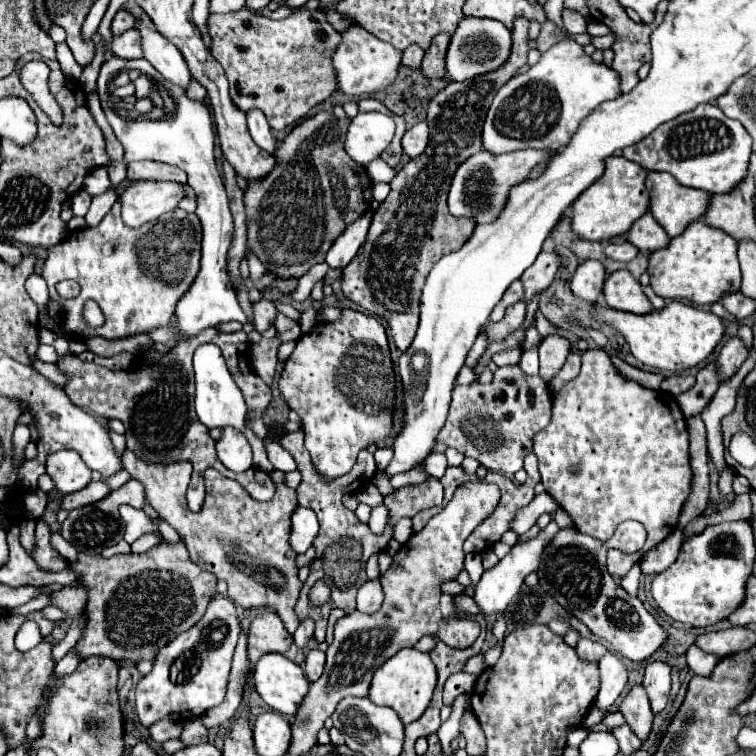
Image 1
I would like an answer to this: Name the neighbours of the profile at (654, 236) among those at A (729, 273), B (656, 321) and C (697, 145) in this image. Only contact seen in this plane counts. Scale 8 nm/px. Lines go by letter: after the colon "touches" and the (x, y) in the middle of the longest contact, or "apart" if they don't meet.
A: touches (661, 249)
B: apart
C: apart

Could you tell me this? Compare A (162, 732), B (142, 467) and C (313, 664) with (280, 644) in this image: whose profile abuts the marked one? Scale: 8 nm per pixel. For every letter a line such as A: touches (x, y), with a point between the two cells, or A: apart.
A: apart
B: touches (282, 621)
C: apart

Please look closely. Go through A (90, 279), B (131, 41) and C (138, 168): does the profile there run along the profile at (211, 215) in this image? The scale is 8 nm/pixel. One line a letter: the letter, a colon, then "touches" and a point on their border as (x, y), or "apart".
A: touches (199, 261)
B: touches (127, 59)
C: touches (164, 163)

